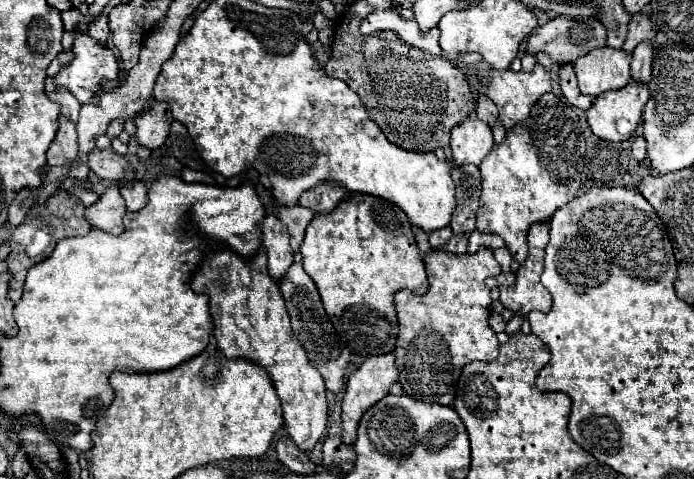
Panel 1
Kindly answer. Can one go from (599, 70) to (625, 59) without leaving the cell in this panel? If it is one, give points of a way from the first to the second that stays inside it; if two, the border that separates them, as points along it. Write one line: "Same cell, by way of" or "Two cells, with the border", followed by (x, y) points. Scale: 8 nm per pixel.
Same cell, by way of (598, 68)

